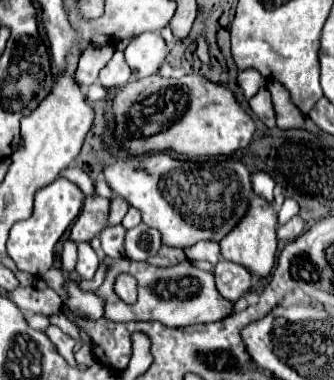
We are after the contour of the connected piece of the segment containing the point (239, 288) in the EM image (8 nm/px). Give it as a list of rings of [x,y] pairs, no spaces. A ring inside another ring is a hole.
[[[220,259],[218,265],[214,267],[214,275],[216,275],[216,287],[220,289],[222,297],[230,301],[238,299],[252,287],[252,273],[248,273],[248,269],[244,269],[242,265],[224,259]]]

